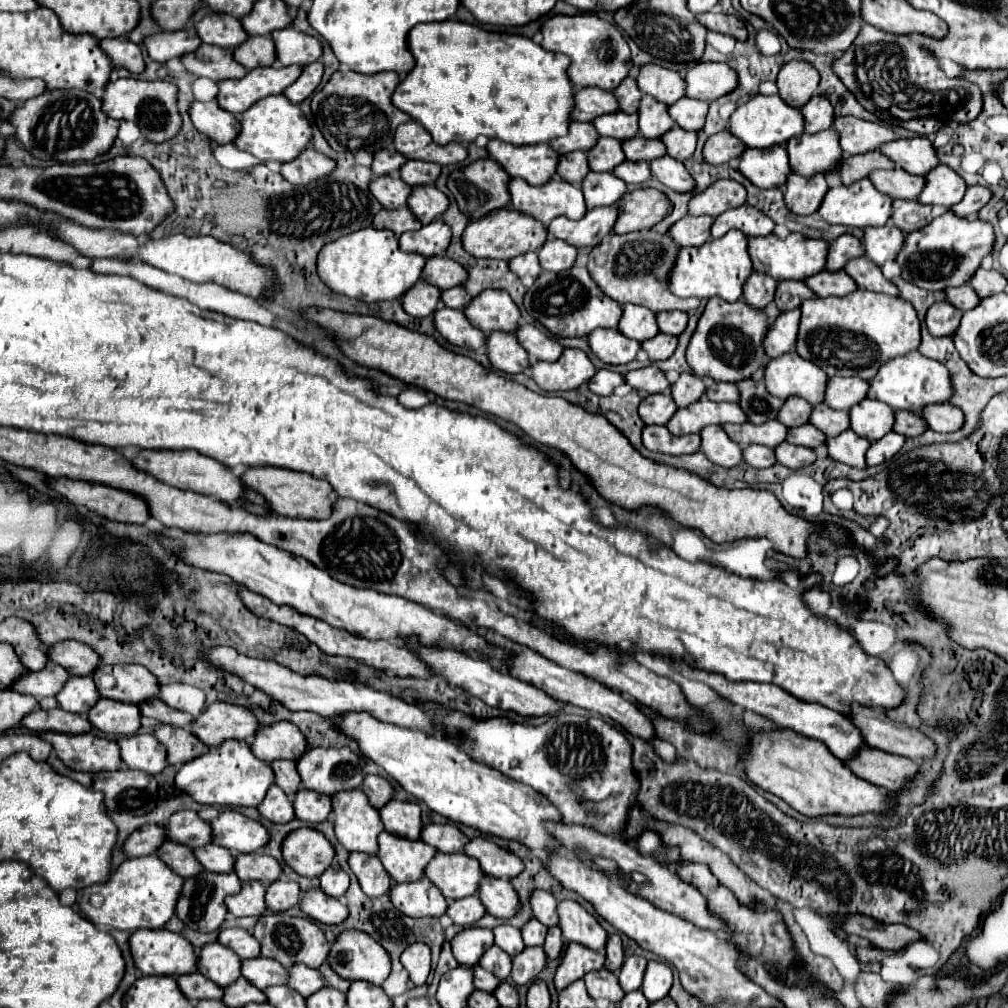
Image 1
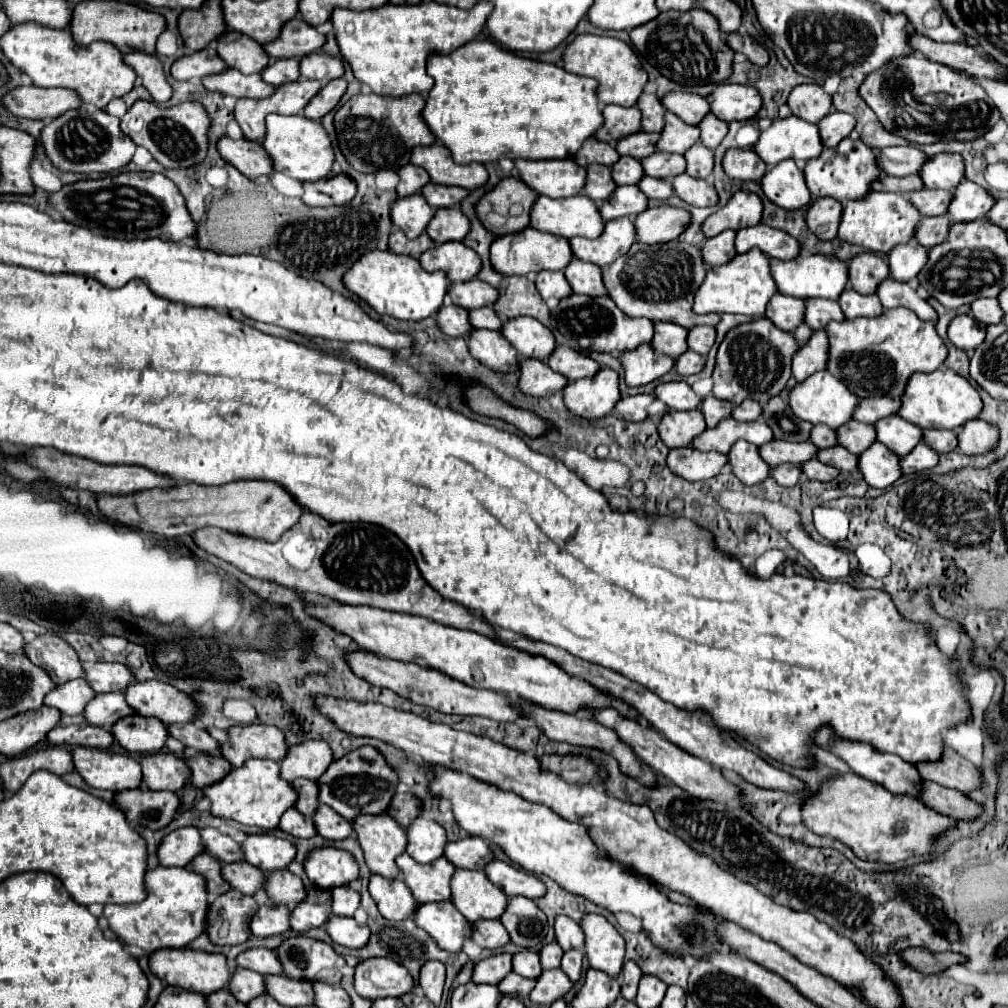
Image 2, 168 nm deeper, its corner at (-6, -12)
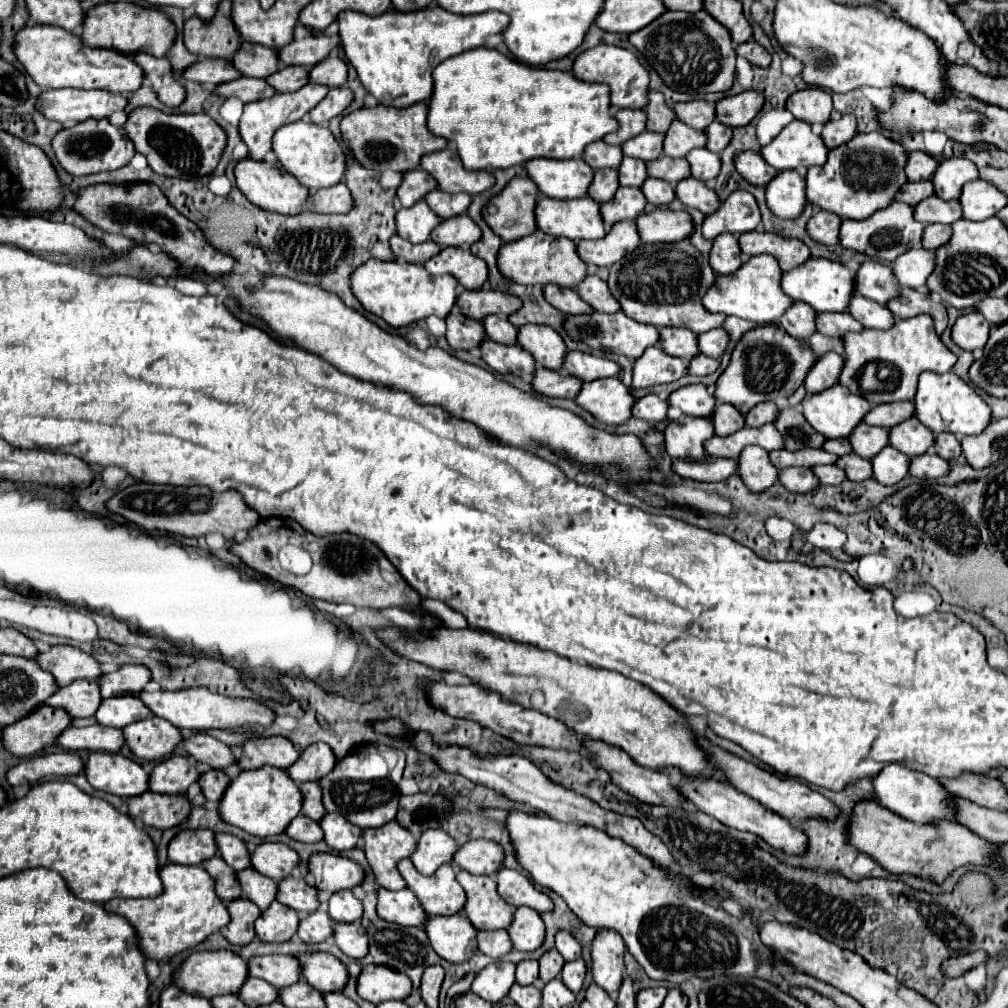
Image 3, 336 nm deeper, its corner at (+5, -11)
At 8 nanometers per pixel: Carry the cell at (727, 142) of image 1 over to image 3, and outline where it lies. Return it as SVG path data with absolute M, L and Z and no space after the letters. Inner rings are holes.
M740 152L734 156L734 168L738 174L748 180L754 186L766 186L772 176L776 176L776 170L764 162L764 158L758 152Z

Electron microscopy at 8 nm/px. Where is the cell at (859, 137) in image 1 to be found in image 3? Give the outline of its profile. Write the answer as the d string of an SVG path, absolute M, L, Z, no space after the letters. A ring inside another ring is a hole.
M910 152L908 154L908 166L906 166L908 182L930 180L936 166L938 166L938 160L932 158L930 154L926 154L926 152Z

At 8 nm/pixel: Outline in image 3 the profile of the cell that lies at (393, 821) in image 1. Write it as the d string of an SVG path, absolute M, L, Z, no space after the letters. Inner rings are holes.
M440 828L424 830L410 860L418 872L432 874L432 872L436 872L438 866L452 862L452 856L456 850L458 850L456 842L450 838L448 832L444 832Z

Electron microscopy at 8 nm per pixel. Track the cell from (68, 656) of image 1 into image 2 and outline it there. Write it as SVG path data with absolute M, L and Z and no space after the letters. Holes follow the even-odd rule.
M85 663L85 669L85 679L97 693L125 691L131 683L135 683L133 671L123 663Z

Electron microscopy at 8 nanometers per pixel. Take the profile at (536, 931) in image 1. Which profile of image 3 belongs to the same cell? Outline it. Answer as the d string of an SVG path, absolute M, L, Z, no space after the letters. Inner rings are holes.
M554 948L548 950L538 962L540 962L540 978L542 978L542 982L548 982L548 980L556 978L560 974L562 966L564 966L564 958Z

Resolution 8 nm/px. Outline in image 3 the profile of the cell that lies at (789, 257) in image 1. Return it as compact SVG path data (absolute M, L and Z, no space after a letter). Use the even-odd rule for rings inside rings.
M808 258L804 266L796 266L796 270L784 272L780 286L792 300L806 302L816 312L846 312L848 300L854 290L854 272L828 258Z

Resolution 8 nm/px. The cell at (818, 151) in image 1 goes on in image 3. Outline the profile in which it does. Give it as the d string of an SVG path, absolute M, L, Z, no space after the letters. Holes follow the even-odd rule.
M880 132L856 134L850 142L828 152L824 166L808 168L806 196L810 204L820 206L840 218L868 218L876 210L888 206L894 200L898 188L906 182L904 174L906 150L888 140Z

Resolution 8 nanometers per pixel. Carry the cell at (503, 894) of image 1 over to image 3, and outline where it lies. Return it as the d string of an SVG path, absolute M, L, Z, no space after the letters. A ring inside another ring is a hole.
M520 906L514 910L514 918L508 926L508 936L516 950L536 950L544 940L542 918L536 910Z

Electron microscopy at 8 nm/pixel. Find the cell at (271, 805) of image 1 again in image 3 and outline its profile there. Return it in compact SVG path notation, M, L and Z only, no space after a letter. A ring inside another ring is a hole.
M298 814L290 824L288 824L288 830L286 834L292 838L292 840L298 840L298 842L318 842L324 838L322 834L322 828L318 826L318 822Z

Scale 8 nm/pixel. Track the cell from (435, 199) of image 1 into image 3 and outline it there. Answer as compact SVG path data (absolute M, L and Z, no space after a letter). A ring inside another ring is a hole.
M456 216L456 218L446 218L432 230L432 240L440 244L442 248L446 246L470 246L480 238L480 228L468 218L468 216Z

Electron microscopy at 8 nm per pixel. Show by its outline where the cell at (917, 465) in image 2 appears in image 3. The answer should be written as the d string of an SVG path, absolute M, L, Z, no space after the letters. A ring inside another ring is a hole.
M928 452L928 454L920 454L916 458L912 458L912 466L910 466L910 476L918 476L918 478L940 478L948 472L948 462L944 458L940 458L936 452Z

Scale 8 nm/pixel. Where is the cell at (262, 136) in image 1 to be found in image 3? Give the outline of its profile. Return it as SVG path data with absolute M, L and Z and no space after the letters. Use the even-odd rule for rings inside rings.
M308 120L284 124L280 130L276 130L272 138L272 152L276 154L282 168L288 174L292 174L310 192L320 190L320 188L330 188L342 180L344 152L326 126L312 124Z

